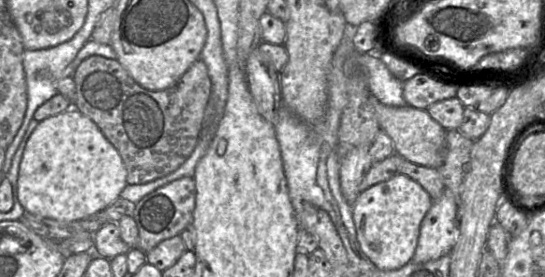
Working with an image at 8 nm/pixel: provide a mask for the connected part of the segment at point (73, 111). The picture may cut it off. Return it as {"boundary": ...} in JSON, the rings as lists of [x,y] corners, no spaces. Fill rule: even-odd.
{"boundary":[[[75,107],[39,122],[31,134],[19,168],[18,200],[26,213],[57,221],[80,221],[104,211],[127,185],[127,170],[117,149],[99,127]]]}

